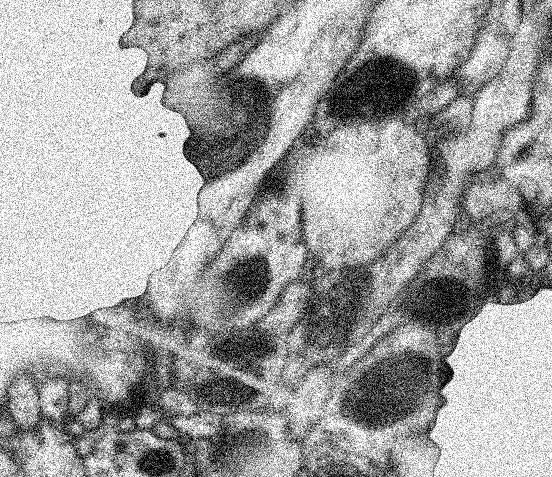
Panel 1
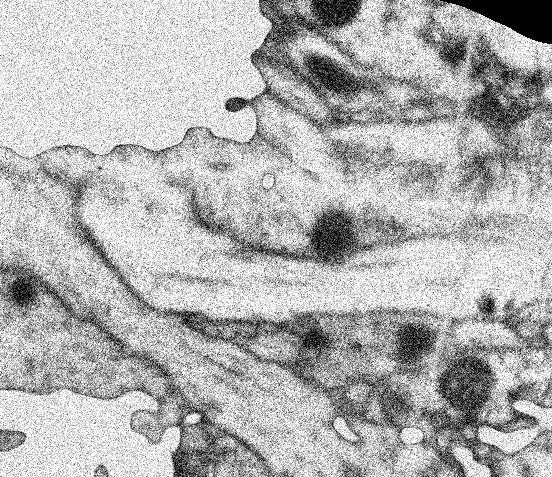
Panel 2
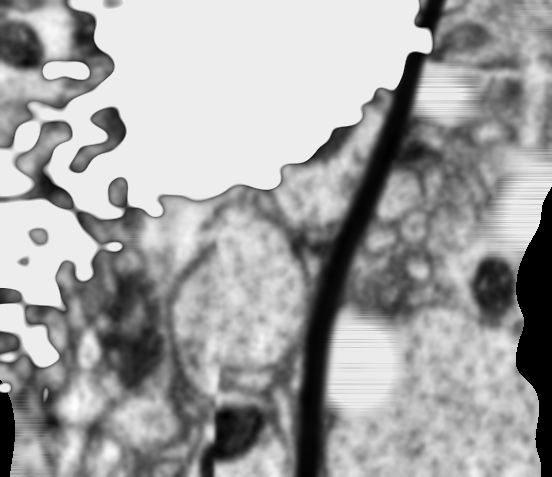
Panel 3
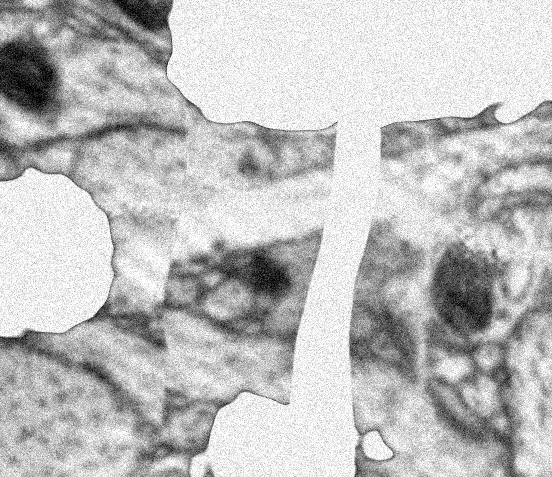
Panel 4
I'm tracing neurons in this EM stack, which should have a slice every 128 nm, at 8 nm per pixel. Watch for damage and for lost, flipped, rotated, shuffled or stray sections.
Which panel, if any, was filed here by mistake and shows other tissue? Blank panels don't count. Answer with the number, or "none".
none

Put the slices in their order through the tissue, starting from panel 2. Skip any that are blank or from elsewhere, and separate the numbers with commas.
2, 4, 3, 1

